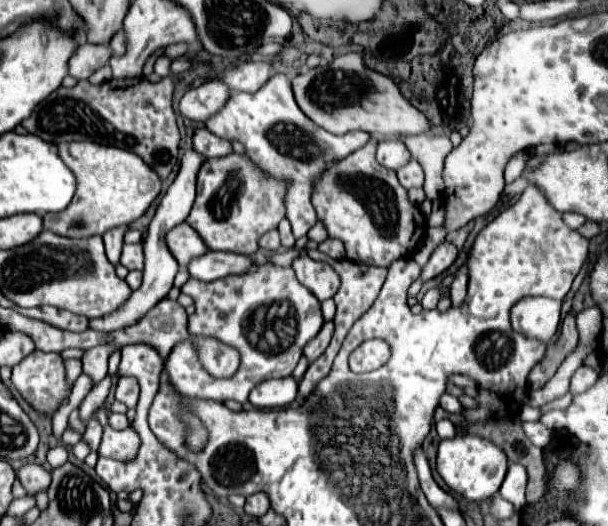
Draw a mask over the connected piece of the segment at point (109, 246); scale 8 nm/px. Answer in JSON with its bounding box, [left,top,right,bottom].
[103,225,129,265]

